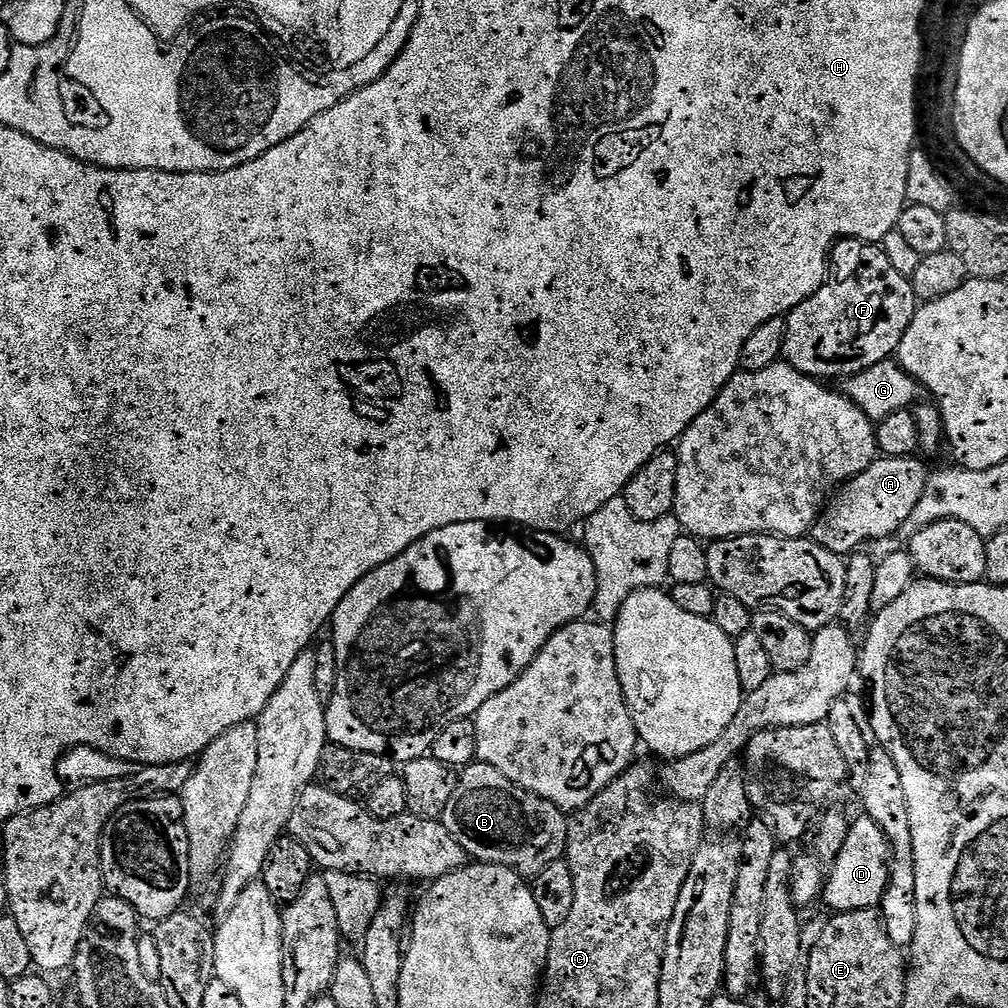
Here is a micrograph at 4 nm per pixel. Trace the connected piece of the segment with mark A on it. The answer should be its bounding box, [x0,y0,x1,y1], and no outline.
[810,456,931,558]

